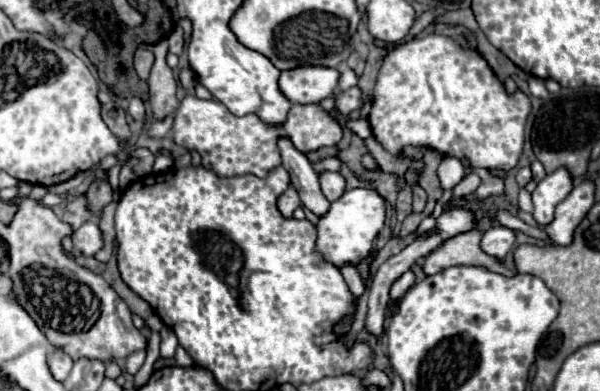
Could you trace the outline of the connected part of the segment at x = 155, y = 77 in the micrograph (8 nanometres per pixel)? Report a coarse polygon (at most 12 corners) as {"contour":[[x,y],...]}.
{"contour":[[167,40],[153,46],[149,102],[155,118],[179,108],[177,82],[165,64]]}

